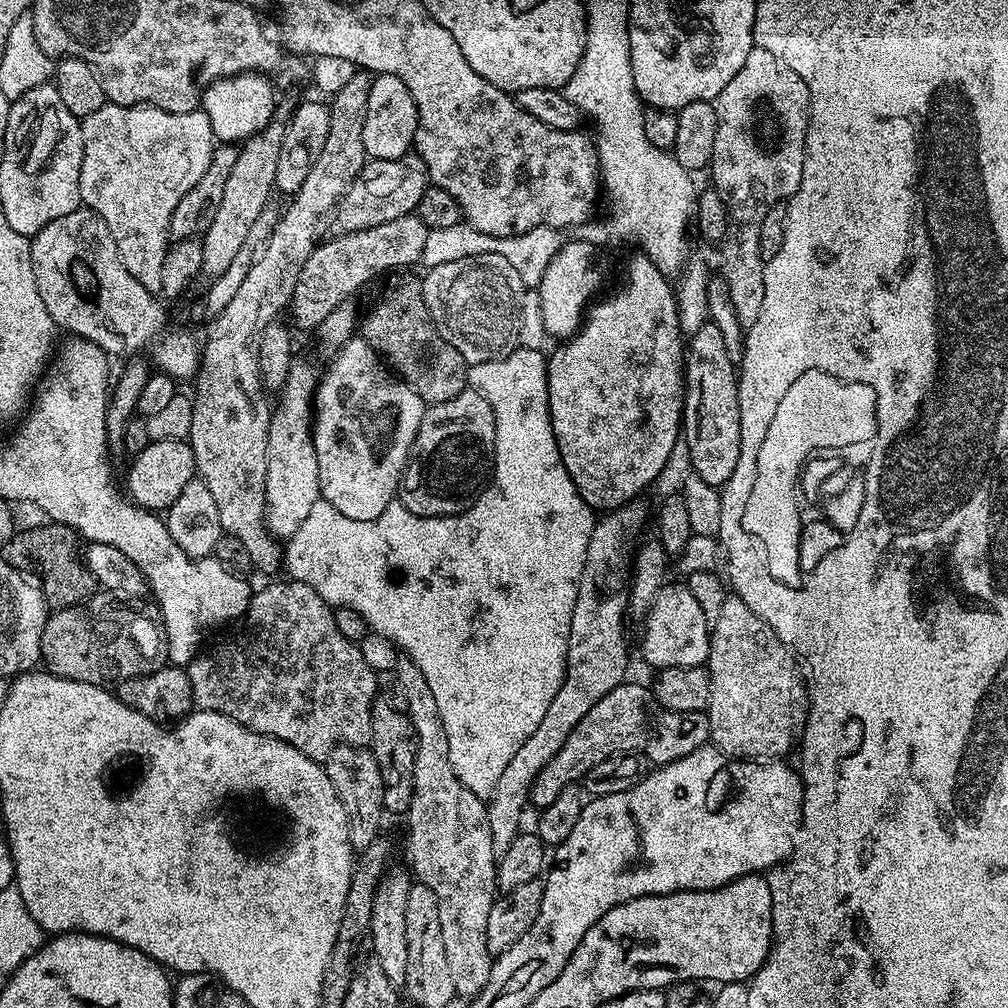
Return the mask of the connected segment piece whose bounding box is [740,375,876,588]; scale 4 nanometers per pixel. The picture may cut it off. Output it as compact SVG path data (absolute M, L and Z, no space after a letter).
M824 375L820 404L812 408L812 412L820 412L820 432L766 430L766 439L758 450L758 475L754 477L754 486L746 510L740 514L740 522L758 545L769 574L791 588L799 588L802 583L802 557L796 553L796 508L792 508L792 476L796 476L800 456L804 456L808 448L816 448L816 444L836 444L836 440L844 440L844 436L868 436L876 429L876 400L856 400L860 392L852 392L852 388L856 388L856 383Z

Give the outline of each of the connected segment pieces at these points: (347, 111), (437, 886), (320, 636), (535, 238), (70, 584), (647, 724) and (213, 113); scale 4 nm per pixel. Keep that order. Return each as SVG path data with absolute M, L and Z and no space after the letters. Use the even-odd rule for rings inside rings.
M356 70L350 82L338 90L330 100L330 130L326 134L326 146L318 154L318 162L306 174L306 182L298 191L291 193L288 209L280 216L280 221L272 228L268 236L268 245L260 252L260 257L251 261L251 268L242 286L235 291L234 298L227 303L220 314L210 320L208 337L202 340L202 363L194 377L196 392L192 396L192 417L188 443L194 450L196 476L206 482L210 494L214 497L214 506L218 506L220 527L227 535L236 536L245 544L252 559L253 569L260 572L276 572L282 568L282 544L268 531L264 522L266 506L266 466L268 465L268 421L270 404L264 401L266 389L260 380L259 338L271 320L277 319L284 307L293 303L298 274L306 267L306 258L315 250L321 239L320 231L331 217L336 203L346 194L350 182L358 178L362 166L366 163L362 146L362 126L366 126L366 106L370 102L370 86L373 77L363 70Z
M404 654L397 659L396 672L398 696L408 703L406 711L416 735L412 801L406 813L411 871L438 898L438 922L442 926L442 947L446 949L450 978L457 997L471 998L484 989L494 959L486 946L486 918L490 918L490 906L498 896L498 853L490 838L488 809L485 801L466 790L458 774L454 774L446 726L442 726L438 702L434 702L422 670Z
M291 578L285 579L285 581L285 584L266 585L261 592L257 591L252 599L249 600L248 611L246 613L248 629L245 630L244 636L230 641L229 644L222 645L217 652L208 652L205 656L197 654L186 665L186 671L190 678L190 686L192 687L193 705L201 712L226 714L226 718L234 718L234 722L238 722L258 734L266 734L267 736L278 738L282 742L286 742L290 746L302 750L302 754L306 754L311 760L327 761L328 755L339 744L371 745L372 703L378 698L376 671L370 666L366 666L366 658L362 658L359 643L346 638L342 635L342 630L338 630L338 625L334 623L334 609L331 604L327 604L317 592L310 590L310 586L306 586L302 582Z
M461 222L428 231L420 264L429 269L454 262L454 258L470 258L474 254L499 254L501 258L506 258L506 262L510 262L510 266L514 266L514 270L518 270L518 278L522 278L525 289L536 290L542 282L542 274L546 274L546 266L550 266L550 258L558 254L562 243L560 236L562 232L559 228L535 228L517 236L487 236L475 232L466 222Z
M44 522L41 528L28 528L25 532L17 531L2 545L2 552L8 558L29 556L40 567L40 576L45 584L42 588L44 602L49 609L69 608L97 595L98 585L94 574L90 574L90 570L84 565L82 544L78 539L78 533L65 524Z
M625 682L618 685L606 698L594 702L590 714L570 730L570 738L562 742L562 750L542 766L538 778L532 783L531 803L537 809L550 806L568 784L583 781L584 775L598 762L623 752L639 752L653 765L669 764L709 743L708 717L703 711L679 712L666 709L653 696L653 689Z
M243 72L215 80L202 92L202 110L210 118L212 132L220 142L247 142L273 120L276 112L276 92L267 75Z

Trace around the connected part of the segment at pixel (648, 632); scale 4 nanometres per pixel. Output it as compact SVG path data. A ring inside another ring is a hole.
M665 583L648 608L647 616L643 617L644 637L640 640L640 652L644 660L653 670L661 670L666 667L698 667L707 665L708 651L710 650L710 621L706 614L702 614L702 606L694 599L694 594L683 584Z

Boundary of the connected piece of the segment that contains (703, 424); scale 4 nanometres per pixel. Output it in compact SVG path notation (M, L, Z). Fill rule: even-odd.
M708 321L689 337L686 346L682 444L688 447L691 471L710 486L723 486L734 474L734 466L738 466L741 434L738 368L726 352L718 326Z

